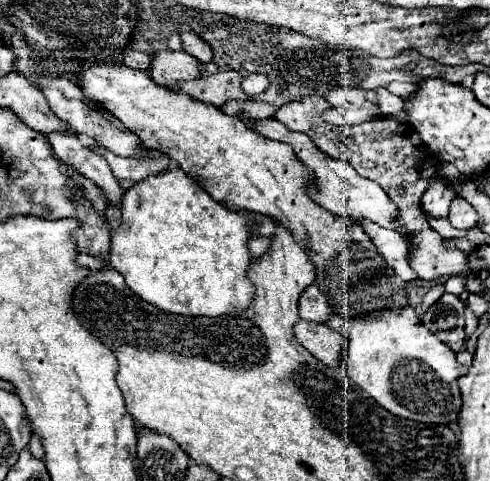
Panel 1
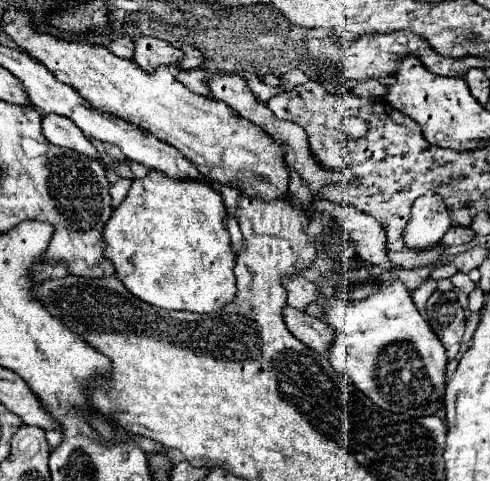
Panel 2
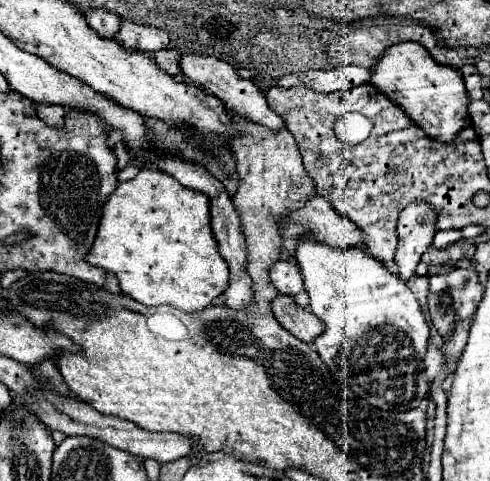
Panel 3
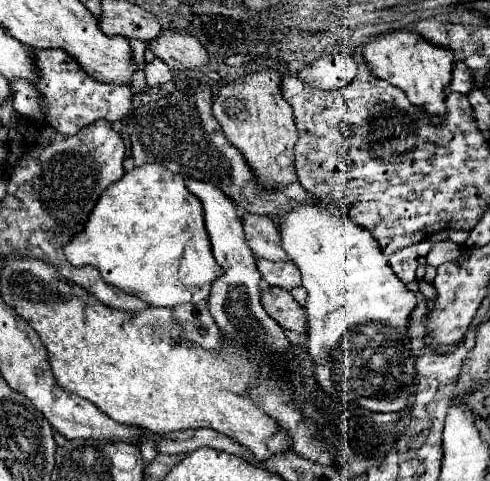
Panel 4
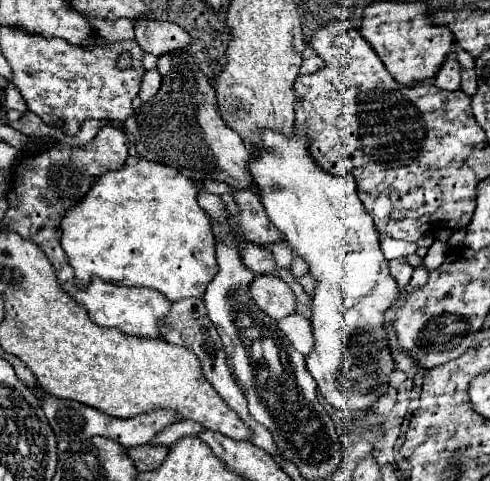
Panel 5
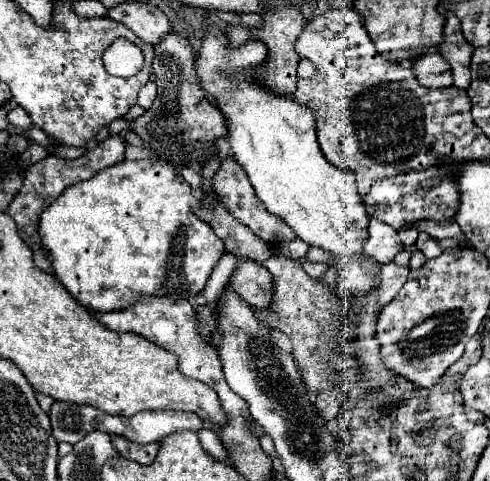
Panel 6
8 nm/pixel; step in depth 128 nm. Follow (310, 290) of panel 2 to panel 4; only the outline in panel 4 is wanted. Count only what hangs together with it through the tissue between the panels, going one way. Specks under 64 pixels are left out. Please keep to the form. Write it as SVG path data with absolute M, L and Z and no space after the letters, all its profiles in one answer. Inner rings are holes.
M256 258L256 266L262 278L272 286L280 286L286 290L300 286L300 270L290 260L288 262L270 262L264 258Z

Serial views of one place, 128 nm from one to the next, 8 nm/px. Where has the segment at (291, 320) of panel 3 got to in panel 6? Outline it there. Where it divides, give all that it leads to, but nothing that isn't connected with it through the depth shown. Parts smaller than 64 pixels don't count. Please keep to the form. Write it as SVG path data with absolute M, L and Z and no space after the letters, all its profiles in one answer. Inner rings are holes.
M240 258L228 284L228 290L234 290L244 302L254 308L268 308L272 300L272 276L270 272L254 260Z

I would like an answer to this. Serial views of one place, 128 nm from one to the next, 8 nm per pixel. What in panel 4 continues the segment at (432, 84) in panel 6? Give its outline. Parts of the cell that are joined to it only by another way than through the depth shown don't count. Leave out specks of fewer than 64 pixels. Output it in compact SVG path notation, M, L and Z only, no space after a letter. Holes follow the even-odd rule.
M454 62L452 82L450 82L448 90L460 92L460 94L466 94L466 92L472 90L472 70L468 68L468 72L466 72L466 64L464 62Z

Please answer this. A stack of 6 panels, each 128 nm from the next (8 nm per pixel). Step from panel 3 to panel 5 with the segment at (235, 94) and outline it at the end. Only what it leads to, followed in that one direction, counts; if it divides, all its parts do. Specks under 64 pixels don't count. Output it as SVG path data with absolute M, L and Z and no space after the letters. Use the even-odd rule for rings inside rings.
M140 18L132 20L136 42L144 52L150 52L154 56L172 52L172 50L184 50L190 44L190 36L172 22L162 22L156 18Z

